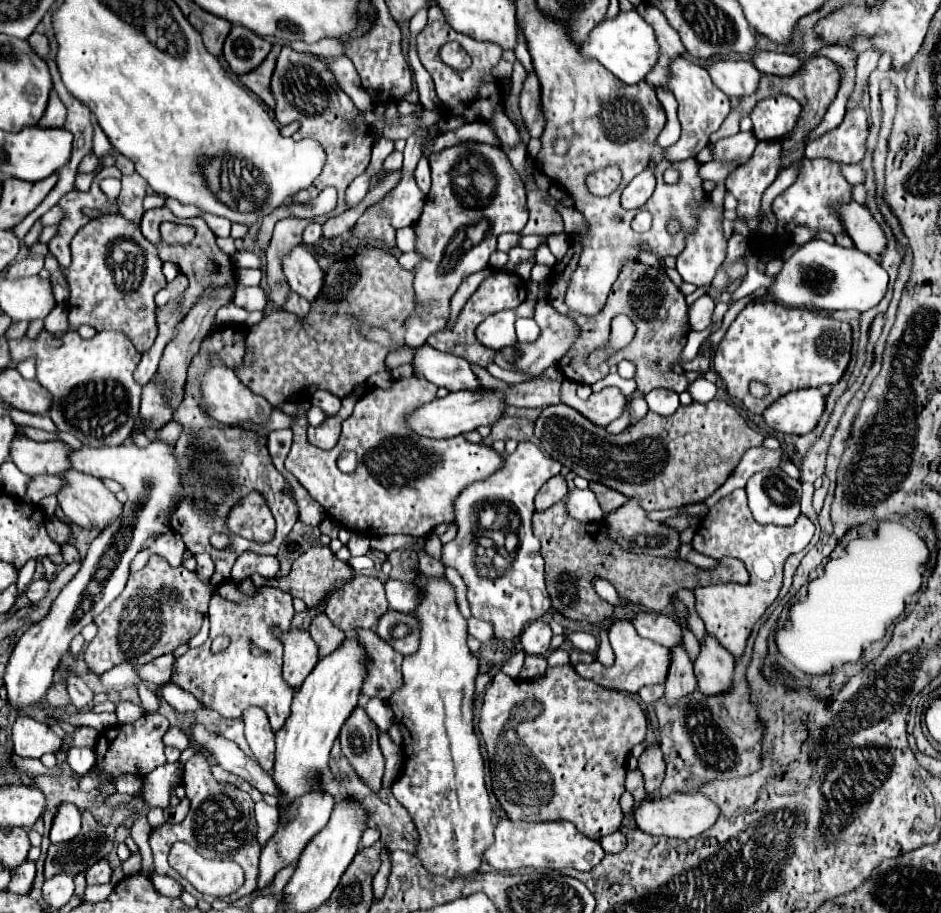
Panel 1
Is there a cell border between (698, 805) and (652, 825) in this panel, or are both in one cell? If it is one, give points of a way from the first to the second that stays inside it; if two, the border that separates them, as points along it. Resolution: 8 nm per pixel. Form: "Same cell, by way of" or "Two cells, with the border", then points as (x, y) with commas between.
Same cell, by way of (674, 815)

